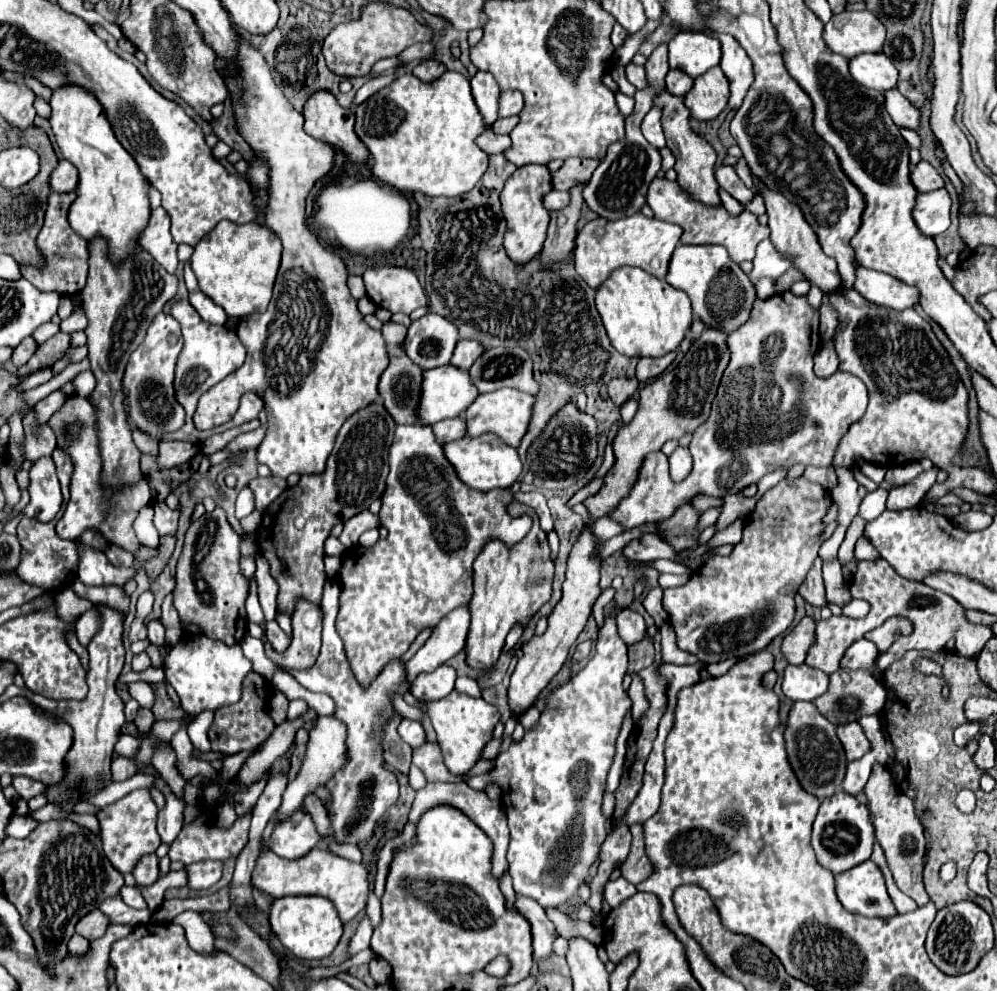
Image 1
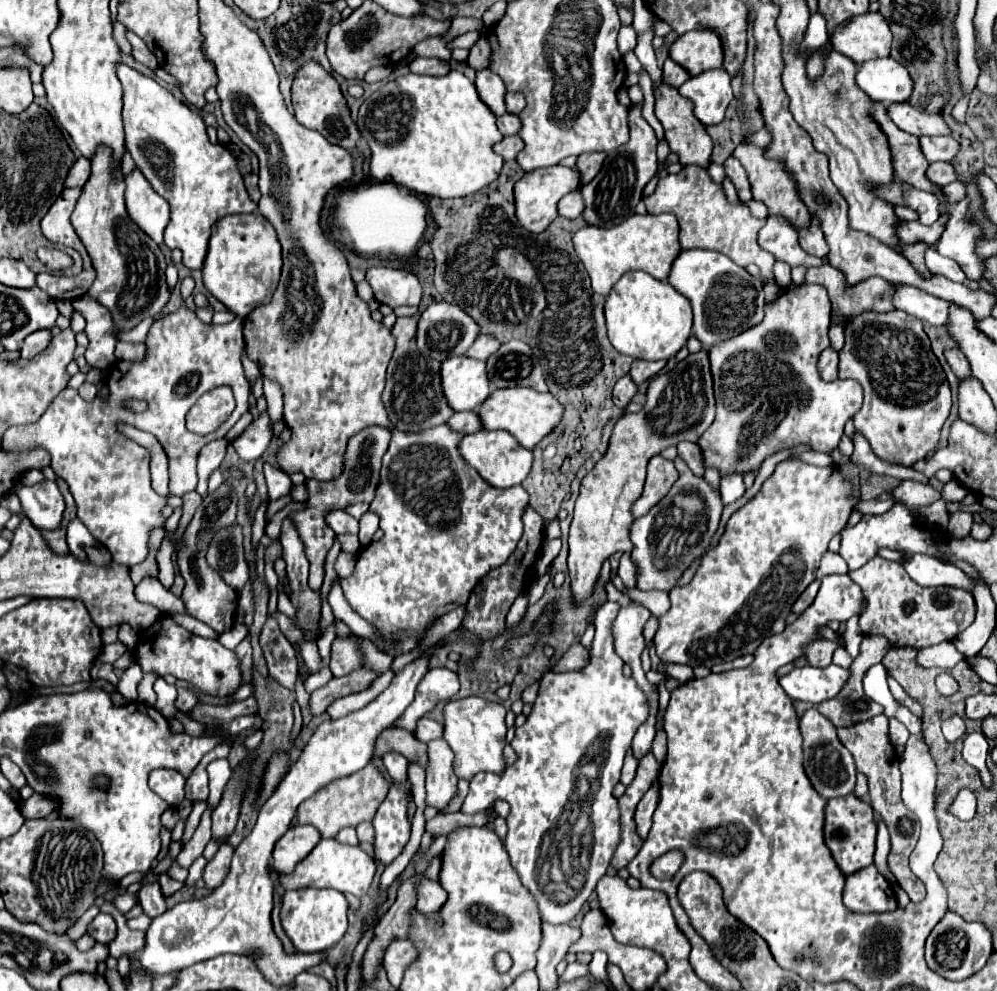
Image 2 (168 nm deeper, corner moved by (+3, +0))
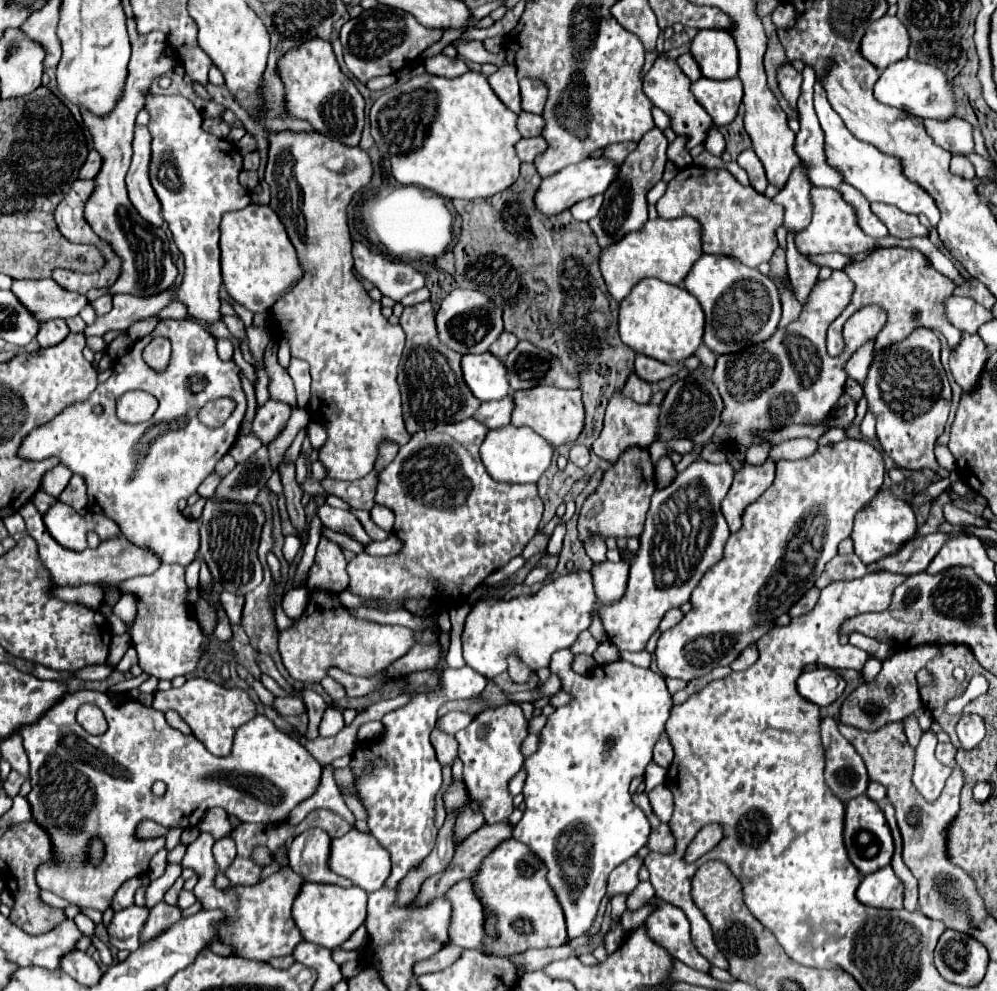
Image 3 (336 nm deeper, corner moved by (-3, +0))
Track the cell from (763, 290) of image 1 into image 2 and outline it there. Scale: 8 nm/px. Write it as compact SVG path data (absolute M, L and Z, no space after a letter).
M687 165L677 175L667 175L665 179L659 179L657 189L653 195L643 199L647 205L647 211L653 215L659 213L673 213L679 221L679 241L683 249L711 249L727 255L737 265L749 265L755 263L761 269L761 277L773 277L773 263L775 257L759 247L757 233L763 227L765 219L757 219L751 215L749 207L745 203L731 205L727 201L725 189L715 183L707 169Z

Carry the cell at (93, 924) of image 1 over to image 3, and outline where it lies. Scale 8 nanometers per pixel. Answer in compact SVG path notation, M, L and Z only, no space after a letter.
M131 905L127 909L121 909L113 915L111 923L107 925L109 943L117 949L135 951L139 947L139 933L143 929L143 923L149 915L147 907Z

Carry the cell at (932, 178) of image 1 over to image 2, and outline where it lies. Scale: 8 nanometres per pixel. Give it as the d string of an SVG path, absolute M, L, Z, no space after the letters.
M935 161L935 163L931 163L931 167L929 167L927 173L929 173L929 179L935 181L935 183L939 183L941 187L945 187L945 185L949 185L951 181L957 179L953 165L951 165L951 163L945 163L945 161Z

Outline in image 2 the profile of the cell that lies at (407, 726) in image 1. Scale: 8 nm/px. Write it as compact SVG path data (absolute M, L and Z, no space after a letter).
M423 717L423 719L417 723L415 735L417 735L417 739L423 741L423 743L427 743L427 741L431 741L431 739L439 739L439 737L443 737L443 725L437 723L437 721L433 721L433 719Z

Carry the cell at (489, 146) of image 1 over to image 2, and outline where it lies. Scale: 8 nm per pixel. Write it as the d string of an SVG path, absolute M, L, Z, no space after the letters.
M513 135L513 137L505 137L501 143L497 143L497 145L495 145L495 151L497 151L499 155L503 155L505 161L509 161L509 159L515 159L517 153L519 153L523 147L525 147L525 145L523 145L523 139L521 139L519 135Z

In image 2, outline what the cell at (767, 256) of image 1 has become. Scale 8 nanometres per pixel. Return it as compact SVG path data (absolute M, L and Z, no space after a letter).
M769 215L765 227L759 233L759 245L775 255L776 260L787 262L791 267L823 265L823 259L807 255L798 241L798 232L781 215Z

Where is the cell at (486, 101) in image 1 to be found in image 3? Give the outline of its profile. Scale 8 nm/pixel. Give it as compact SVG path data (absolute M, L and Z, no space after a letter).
M503 65L499 67L497 73L489 75L489 85L495 91L495 95L513 111L513 113L521 113L521 99L519 99L519 83L517 83L517 75L515 75L515 67L513 65Z

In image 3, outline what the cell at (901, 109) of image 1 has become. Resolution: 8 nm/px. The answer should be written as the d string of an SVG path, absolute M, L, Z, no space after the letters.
M959 117L953 119L923 119L927 135L953 155L973 153L971 125Z

